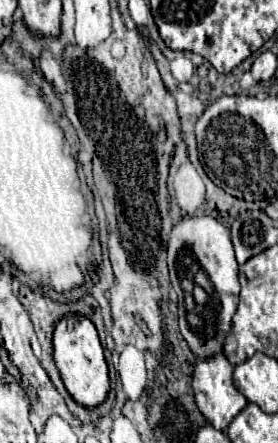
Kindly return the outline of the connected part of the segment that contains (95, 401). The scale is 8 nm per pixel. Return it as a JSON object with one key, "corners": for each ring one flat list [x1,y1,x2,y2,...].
{"corners":[[70,314,56,324,52,342,54,342,54,360,60,370,62,382,70,392,70,396,76,400,76,404,84,408,96,408,104,404,110,390,110,378,108,378,108,364,104,360,104,352,94,324,84,316]]}

